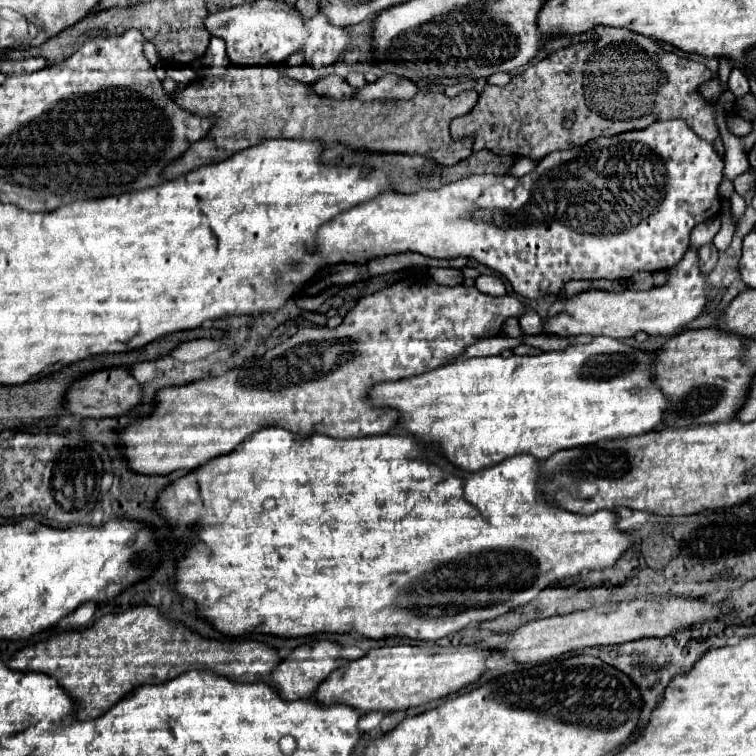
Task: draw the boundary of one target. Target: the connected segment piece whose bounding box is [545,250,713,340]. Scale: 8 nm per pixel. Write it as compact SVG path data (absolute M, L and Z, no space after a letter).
M687 250L681 262L669 270L667 282L645 292L623 290L623 292L601 292L587 290L569 300L559 298L547 316L545 330L555 336L609 336L609 338L629 338L635 332L643 330L651 336L675 336L689 322L693 322L709 302L709 292L713 286L707 282L707 276L699 270L697 252Z

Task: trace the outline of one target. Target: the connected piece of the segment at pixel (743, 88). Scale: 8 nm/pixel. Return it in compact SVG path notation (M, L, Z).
M733 68L731 70L731 76L729 76L729 90L735 94L735 98L743 98L749 94L749 82L747 78L743 76L741 70Z

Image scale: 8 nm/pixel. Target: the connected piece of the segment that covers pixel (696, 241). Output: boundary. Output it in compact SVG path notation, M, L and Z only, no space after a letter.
M719 218L697 224L693 228L693 232L691 232L691 248L693 250L699 250L703 244L711 244L713 242L713 236L719 232L719 226L721 226L721 220Z

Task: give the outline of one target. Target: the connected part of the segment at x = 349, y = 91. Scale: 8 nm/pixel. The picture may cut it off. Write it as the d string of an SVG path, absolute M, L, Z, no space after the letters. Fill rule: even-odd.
M323 76L319 78L315 84L313 84L313 90L317 94L323 94L323 96L333 96L337 100L343 100L343 98L353 98L357 88L353 88L347 80L343 80L341 76Z

